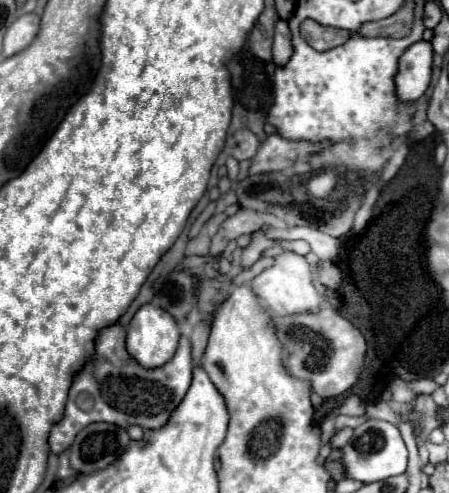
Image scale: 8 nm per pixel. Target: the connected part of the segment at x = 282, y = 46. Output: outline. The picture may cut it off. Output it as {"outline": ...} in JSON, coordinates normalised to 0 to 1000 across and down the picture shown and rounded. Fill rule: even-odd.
{"outline":[[[617,41],[612,49],[612,81],[608,81],[608,126],[630,138],[644,118],[653,114],[653,85],[648,85],[648,65],[639,45]]]}

